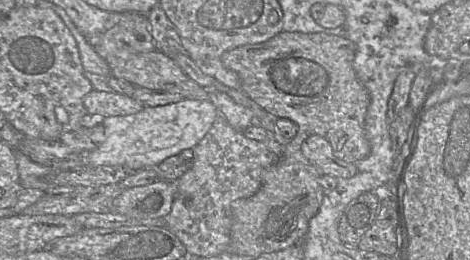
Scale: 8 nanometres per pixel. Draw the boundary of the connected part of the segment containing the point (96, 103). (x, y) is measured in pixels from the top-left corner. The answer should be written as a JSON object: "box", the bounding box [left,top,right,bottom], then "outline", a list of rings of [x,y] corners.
{"box":[83,90,144,116],"outline":[[[92,90],[83,99],[91,116],[126,116],[140,112],[144,106],[133,98],[108,91]]]}

